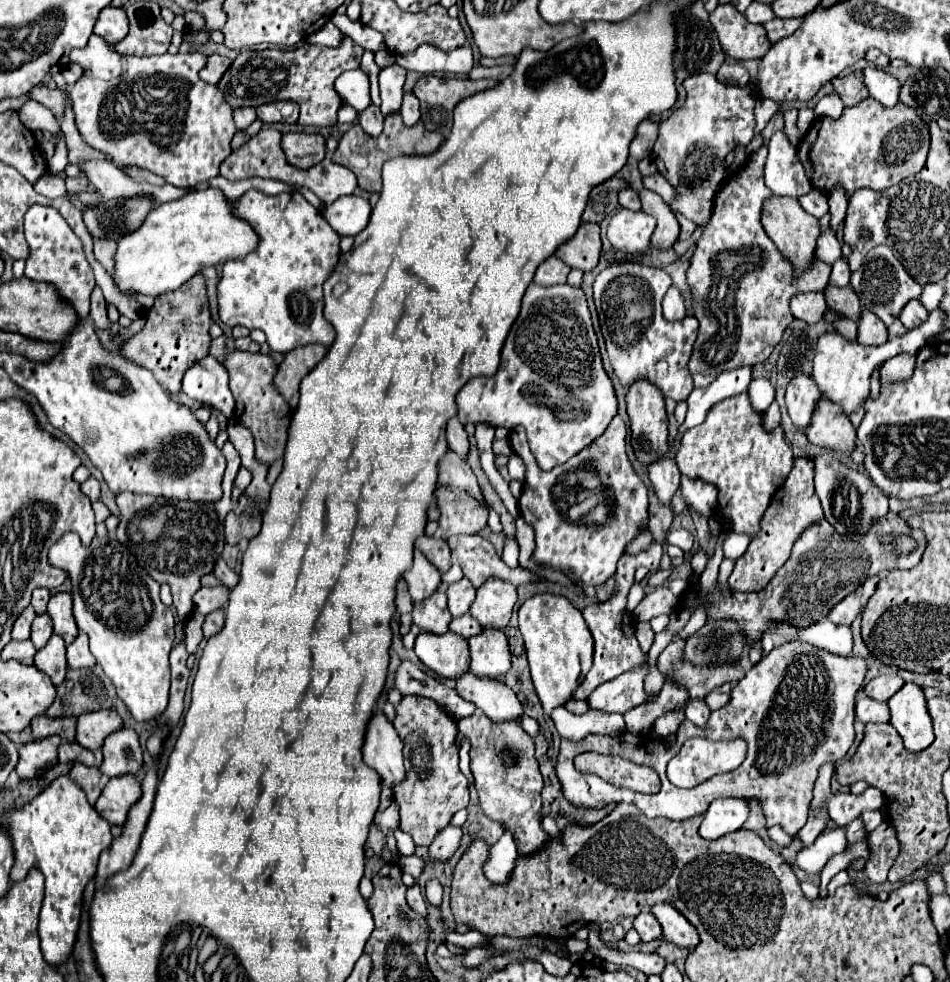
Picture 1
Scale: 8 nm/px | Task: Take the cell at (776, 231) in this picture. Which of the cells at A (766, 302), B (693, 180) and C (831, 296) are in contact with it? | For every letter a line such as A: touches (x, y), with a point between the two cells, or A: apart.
A: touches (776, 245)
B: apart
C: apart

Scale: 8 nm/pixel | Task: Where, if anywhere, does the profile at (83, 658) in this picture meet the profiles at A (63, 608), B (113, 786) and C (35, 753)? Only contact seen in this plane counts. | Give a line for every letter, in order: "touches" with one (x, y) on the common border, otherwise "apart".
A: touches (73, 640)
B: apart
C: apart

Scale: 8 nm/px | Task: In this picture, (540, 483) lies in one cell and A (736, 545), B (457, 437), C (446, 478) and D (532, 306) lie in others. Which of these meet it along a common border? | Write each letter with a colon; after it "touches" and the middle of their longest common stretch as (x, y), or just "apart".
A: apart
B: apart
C: apart
D: touches (569, 458)

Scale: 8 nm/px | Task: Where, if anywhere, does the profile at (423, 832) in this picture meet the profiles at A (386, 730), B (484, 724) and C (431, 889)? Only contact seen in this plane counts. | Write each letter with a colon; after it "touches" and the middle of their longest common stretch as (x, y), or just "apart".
A: touches (402, 754)
B: touches (456, 735)
C: apart

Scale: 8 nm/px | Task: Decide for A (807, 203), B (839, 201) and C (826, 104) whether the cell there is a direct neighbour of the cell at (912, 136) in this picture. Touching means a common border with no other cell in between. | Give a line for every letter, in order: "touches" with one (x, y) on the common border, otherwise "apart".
A: touches (820, 190)
B: touches (837, 187)
C: touches (832, 118)

